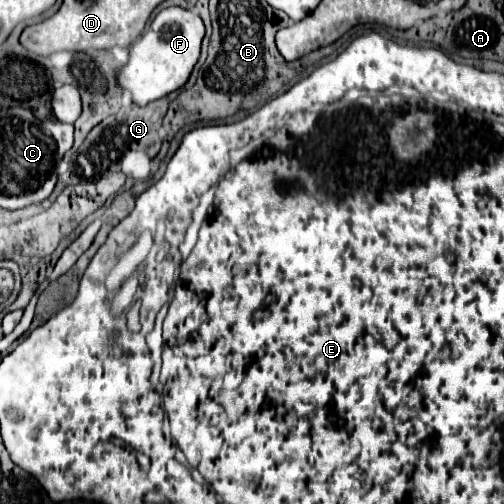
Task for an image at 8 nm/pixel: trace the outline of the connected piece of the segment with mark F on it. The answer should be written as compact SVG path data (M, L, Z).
M170 6L158 12L160 24L154 20L150 30L146 30L130 48L130 62L120 70L118 84L132 92L132 100L138 106L146 106L178 88L182 88L200 58L200 42L204 38L202 18L186 8Z

